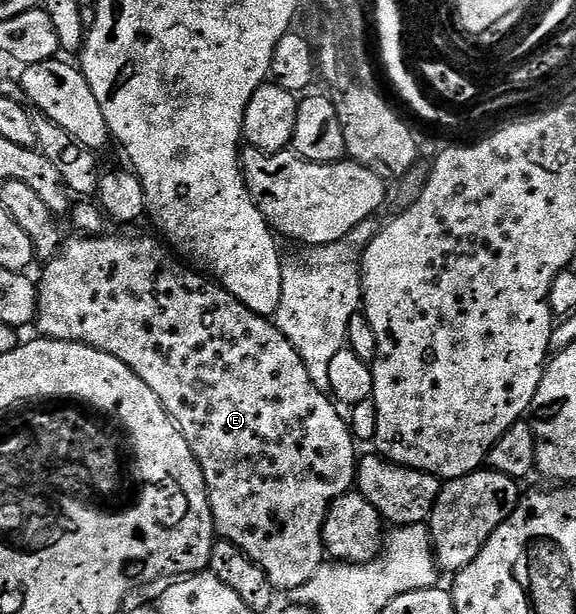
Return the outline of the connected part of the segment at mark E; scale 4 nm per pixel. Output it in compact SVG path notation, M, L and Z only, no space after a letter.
M126 233L116 236L74 235L71 241L70 238L63 240L58 255L45 262L43 269L46 270L43 271L42 278L37 278L36 281L38 287L36 329L42 332L39 334L43 338L51 341L79 341L82 345L99 349L108 355L116 355L120 363L124 363L136 375L140 375L140 379L144 379L144 383L152 387L156 399L160 399L164 411L168 411L168 415L184 435L188 447L192 447L192 455L196 455L196 463L200 463L200 471L204 475L210 500L210 510L214 516L215 534L221 540L236 543L236 547L240 547L240 551L244 551L248 559L264 567L264 575L268 575L275 590L293 591L300 588L304 583L308 583L308 579L312 579L315 571L324 564L322 528L330 510L330 504L340 495L351 492L356 485L356 456L354 457L356 442L347 418L343 414L341 417L338 414L339 406L323 390L318 389L316 383L312 383L308 375L308 367L304 367L292 343L288 343L286 336L278 330L271 318L261 317L248 311L244 303L236 300L217 281L187 267L181 260L174 261L175 254L157 236L154 236L155 238L129 237Z

